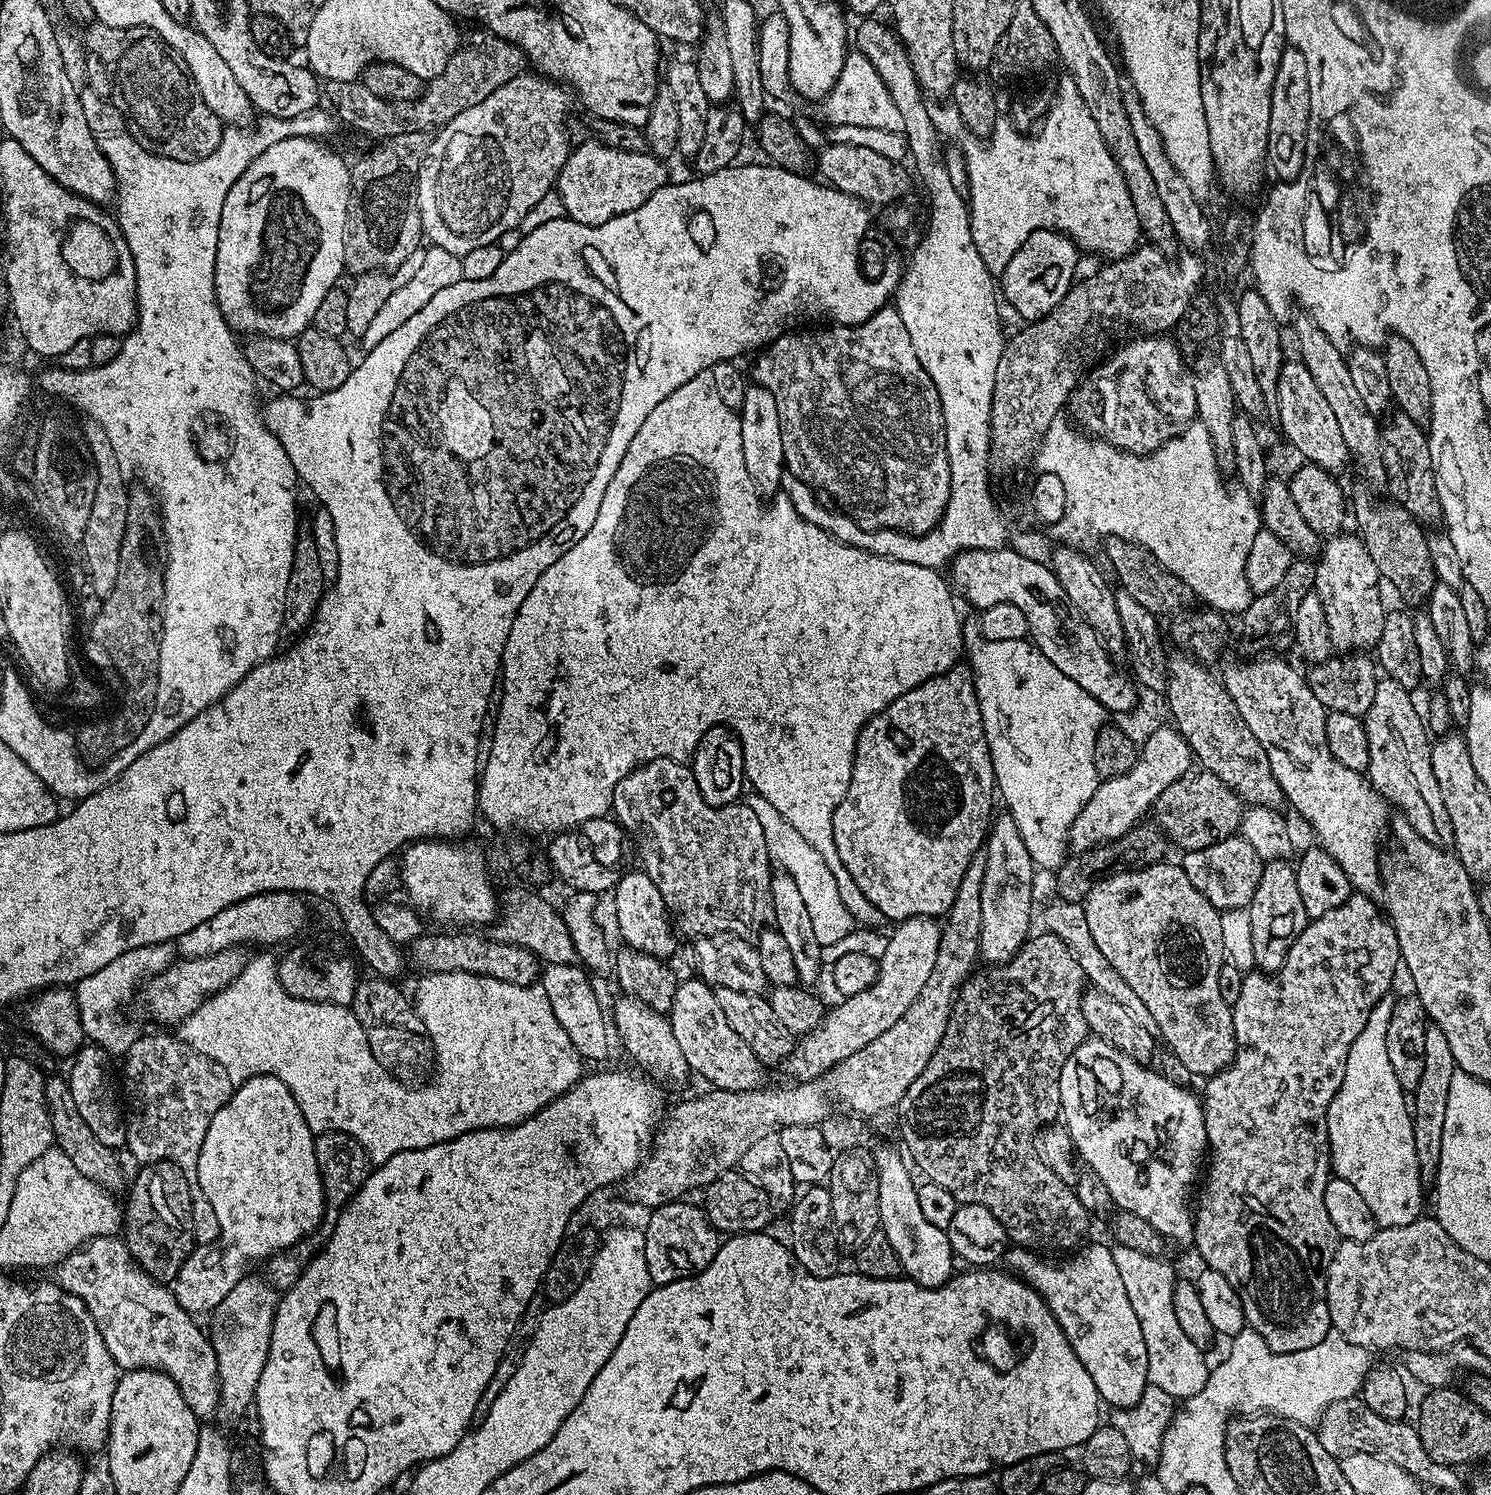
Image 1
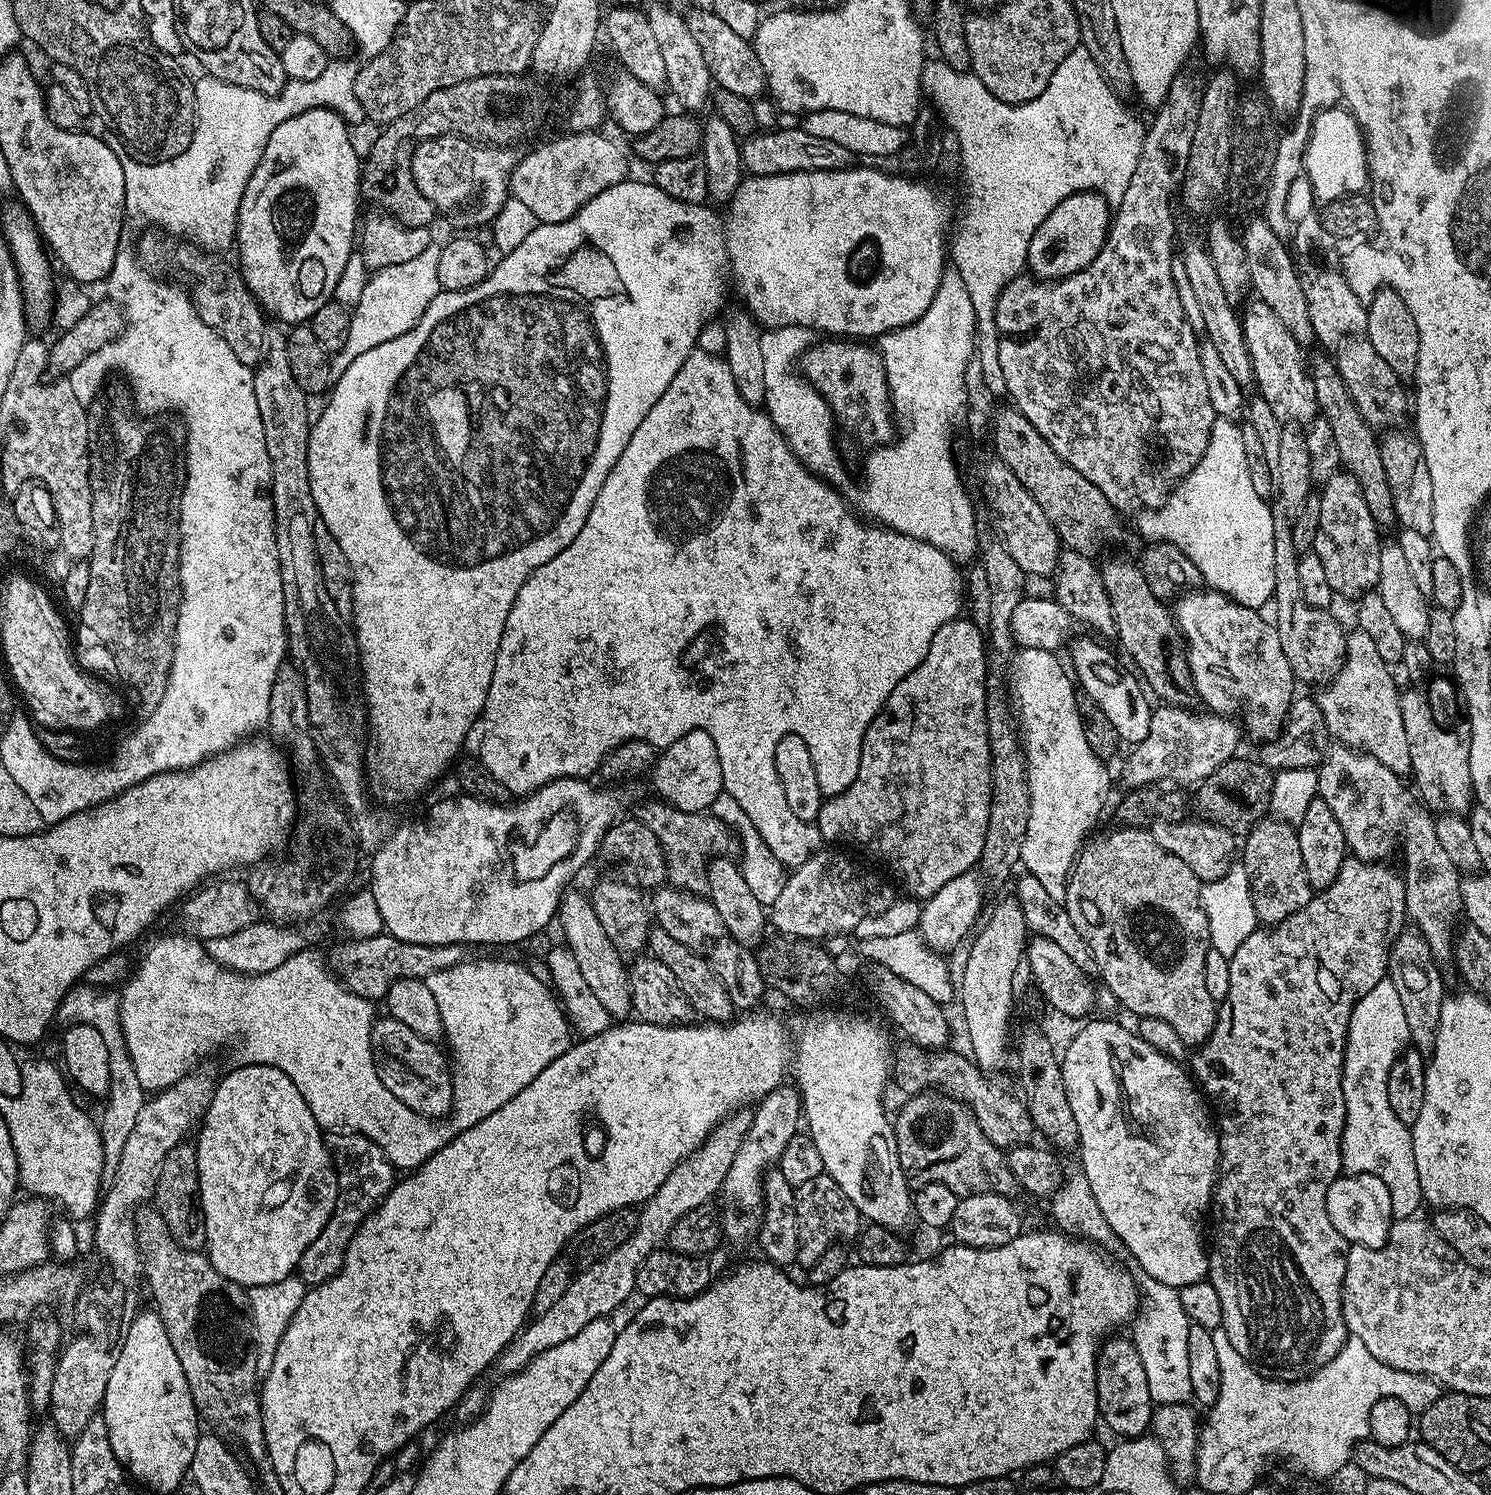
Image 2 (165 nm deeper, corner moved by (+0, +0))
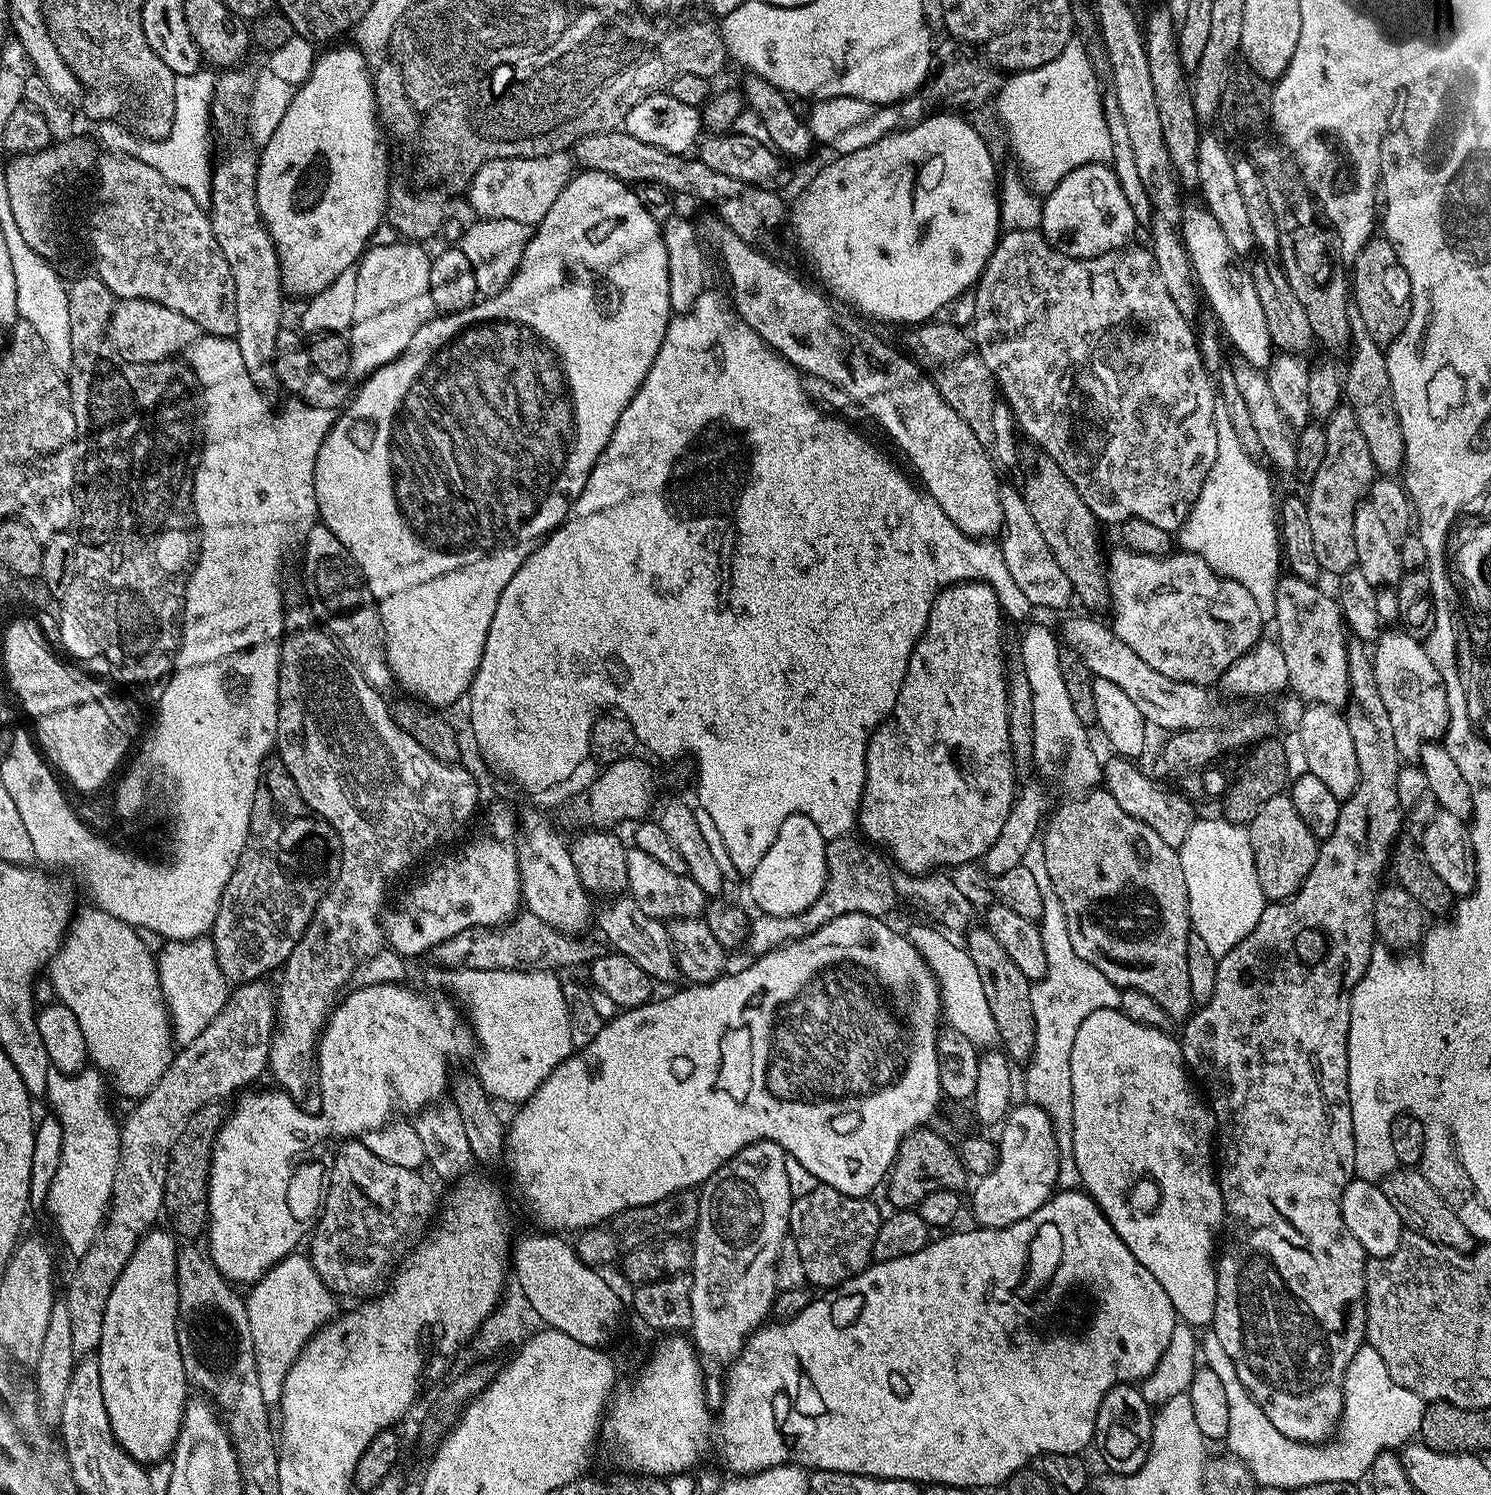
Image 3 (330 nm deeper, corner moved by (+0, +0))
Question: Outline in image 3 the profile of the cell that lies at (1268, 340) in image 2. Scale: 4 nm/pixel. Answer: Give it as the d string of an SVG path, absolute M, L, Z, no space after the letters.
M1185 207L1182 212L1182 239L1184 249L1192 263L1195 283L1202 293L1203 299L1212 307L1211 315L1222 329L1223 335L1241 352L1247 363L1264 370L1274 357L1274 345L1270 336L1270 326L1266 326L1266 314L1262 314L1262 302L1258 302L1258 290L1254 290L1251 271L1247 267L1236 264L1236 251L1226 242L1226 234L1222 234L1222 226L1218 226L1218 218L1210 214L1207 208Z

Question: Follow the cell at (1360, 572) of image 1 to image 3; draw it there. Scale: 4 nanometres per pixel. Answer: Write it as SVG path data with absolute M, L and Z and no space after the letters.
M1341 402L1337 405L1324 424L1324 433L1326 458L1322 458L1318 474L1307 485L1306 503L1318 566L1325 573L1341 574L1356 567L1354 514L1357 504L1367 497L1368 489L1378 473L1376 463L1370 458L1370 446L1366 446L1366 434L1362 434L1351 404Z

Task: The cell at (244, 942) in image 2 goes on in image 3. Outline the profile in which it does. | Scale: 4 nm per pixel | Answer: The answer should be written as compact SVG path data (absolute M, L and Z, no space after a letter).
M209 937L192 940L171 940L162 947L156 958L160 988L172 1022L172 1034L186 1045L218 1016L228 1001L230 983L219 970L214 946Z

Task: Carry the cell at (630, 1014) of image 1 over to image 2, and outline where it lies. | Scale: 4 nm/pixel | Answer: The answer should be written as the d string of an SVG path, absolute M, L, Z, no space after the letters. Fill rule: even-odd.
M574 888L565 891L561 896L557 910L558 923L562 928L563 941L574 954L582 975L590 985L590 990L602 1002L606 1014L614 1018L624 1018L632 1012L632 995L628 986L628 968L622 953L610 942L610 938L598 922L598 914L594 914L594 906L587 895L582 896ZM625 963L625 964L624 964Z

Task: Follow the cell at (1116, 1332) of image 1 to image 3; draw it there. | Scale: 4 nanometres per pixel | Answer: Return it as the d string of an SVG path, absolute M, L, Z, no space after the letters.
M1115 1384L1106 1398L1102 1398L1102 1406L1098 1406L1094 1444L1100 1447L1100 1456L1109 1473L1125 1476L1144 1465L1152 1441L1153 1415L1141 1389L1132 1384Z

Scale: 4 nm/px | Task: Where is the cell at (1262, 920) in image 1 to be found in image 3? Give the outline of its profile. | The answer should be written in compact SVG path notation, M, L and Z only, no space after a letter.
M1281 794L1266 801L1262 810L1254 814L1247 830L1253 847L1253 866L1266 900L1279 902L1293 896L1302 886L1306 874L1310 874L1310 866L1314 866L1318 841L1310 826L1302 822L1302 814L1298 814L1291 795Z

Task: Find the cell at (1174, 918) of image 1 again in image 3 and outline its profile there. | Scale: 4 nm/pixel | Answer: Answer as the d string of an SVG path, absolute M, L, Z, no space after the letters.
M1088 790L1079 798L1072 799L1076 800L1066 801L1056 813L1053 811L1047 817L1046 827L1042 832L1042 847L1046 854L1046 874L1050 874L1052 889L1061 899L1073 950L1078 954L1078 958L1085 959L1086 962L1097 967L1119 989L1133 988L1142 994L1150 994L1150 998L1154 998L1154 1002L1158 1002L1158 1006L1162 1006L1162 1010L1166 1010L1166 1014L1172 1017L1173 1021L1183 1021L1194 1008L1190 994L1190 970L1186 970L1188 938L1193 935L1193 930L1192 920L1188 916L1186 874L1182 874L1179 851L1171 848L1166 842L1162 842L1162 838L1158 838L1158 834L1154 830L1150 830L1150 826L1146 826L1142 822L1138 822L1138 818L1126 814L1122 810L1122 806L1118 806L1118 802L1114 802L1114 798L1106 790Z

